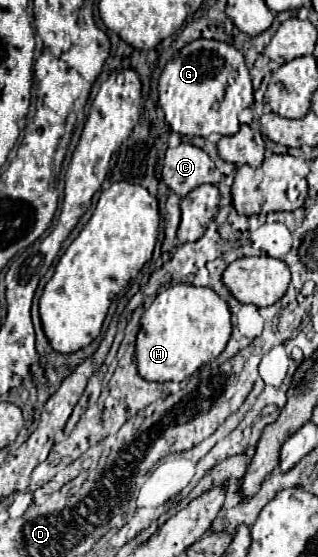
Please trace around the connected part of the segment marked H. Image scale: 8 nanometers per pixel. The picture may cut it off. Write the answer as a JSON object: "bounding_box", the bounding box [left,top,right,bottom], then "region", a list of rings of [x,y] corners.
{"bounding_box":[136,285,232,381],"region":[[[174,285],[158,293],[154,303],[140,319],[140,333],[136,341],[136,365],[140,377],[146,381],[182,381],[196,369],[216,359],[232,333],[228,305],[208,287]]]}

